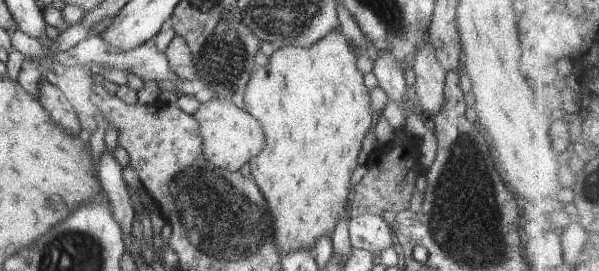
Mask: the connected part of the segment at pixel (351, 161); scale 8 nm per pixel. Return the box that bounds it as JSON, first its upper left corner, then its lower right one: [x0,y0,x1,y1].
[243,32,373,255]

